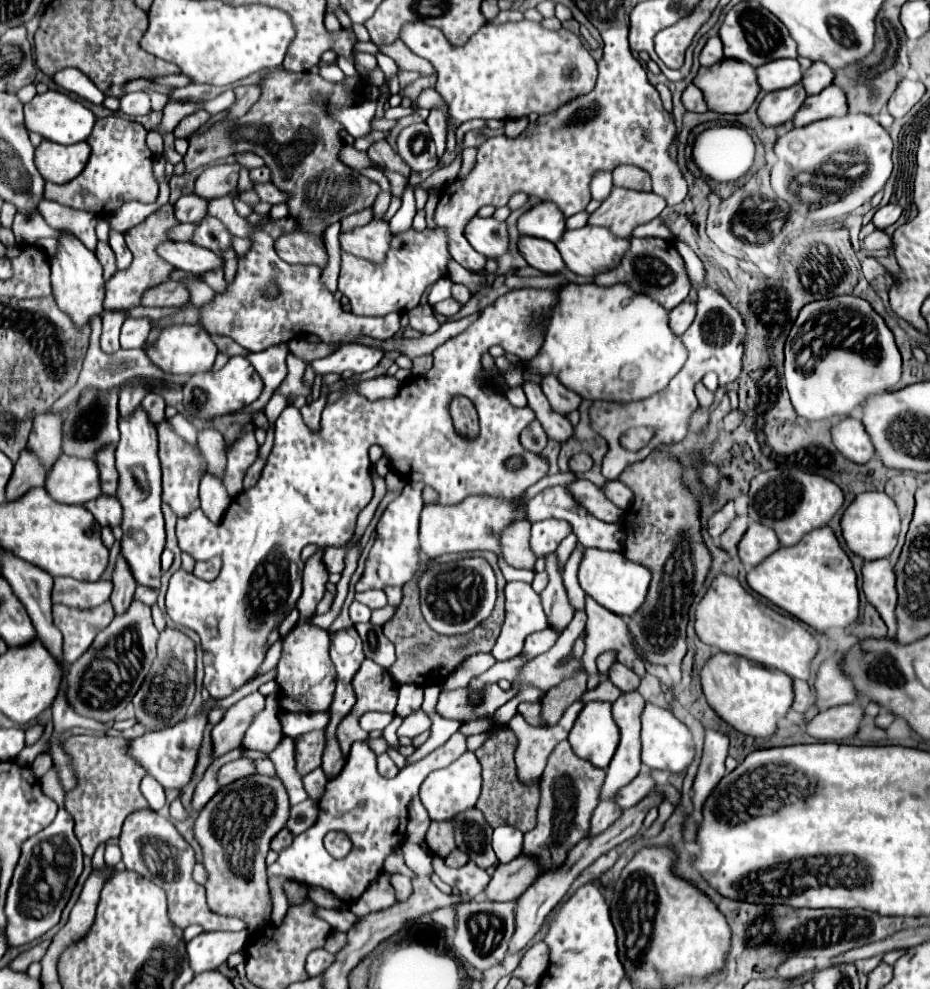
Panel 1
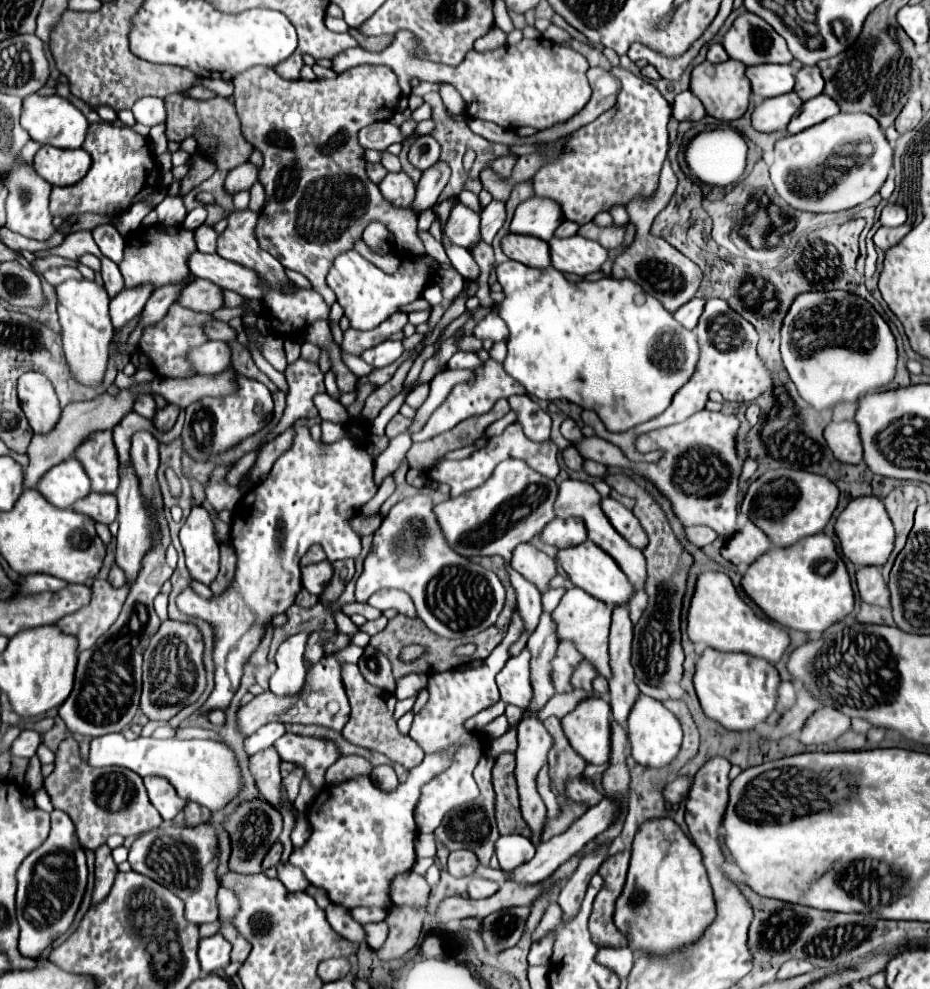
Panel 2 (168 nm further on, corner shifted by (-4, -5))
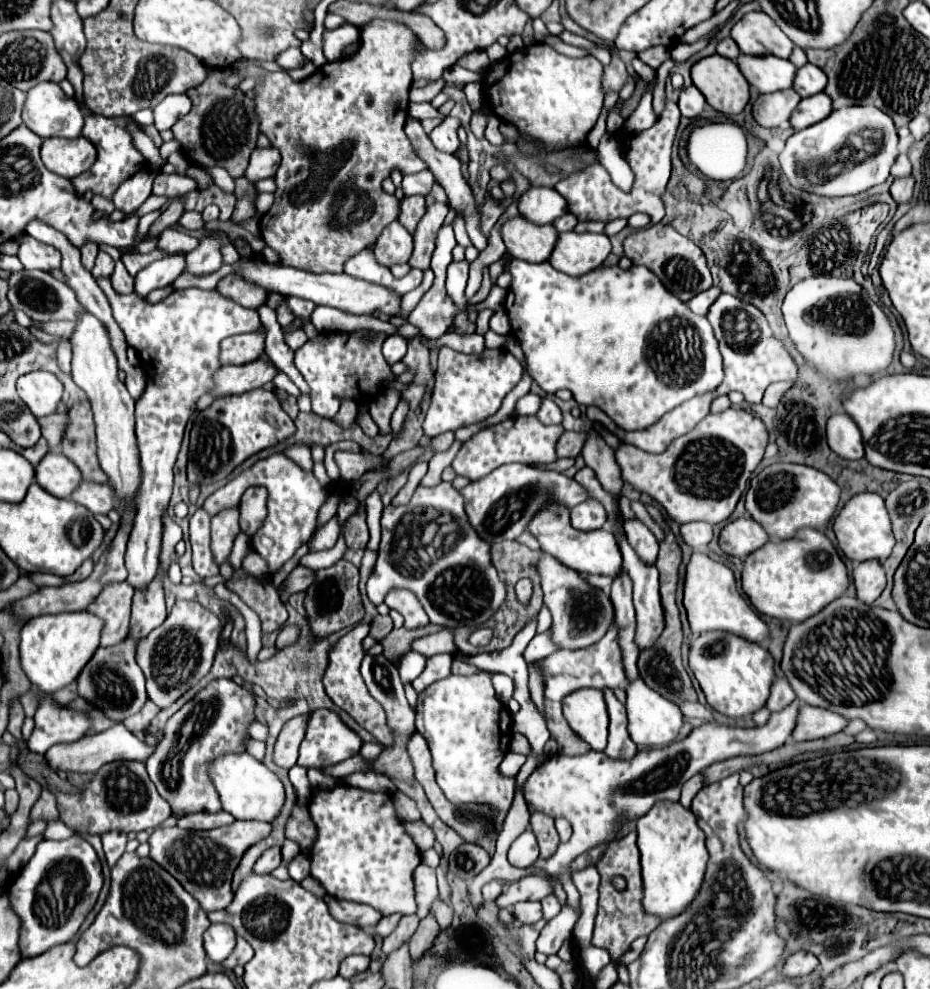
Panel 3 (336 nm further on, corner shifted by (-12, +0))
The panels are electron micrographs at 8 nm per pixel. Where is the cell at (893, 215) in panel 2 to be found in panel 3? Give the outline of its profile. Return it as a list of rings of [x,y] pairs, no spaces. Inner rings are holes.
[[[912,177],[894,179],[894,183],[890,187],[890,195],[894,197],[896,203],[910,203],[912,201],[912,187],[914,187],[914,179]]]

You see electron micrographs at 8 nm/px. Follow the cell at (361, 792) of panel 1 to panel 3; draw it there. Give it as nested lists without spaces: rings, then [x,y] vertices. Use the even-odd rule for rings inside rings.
[[[338,785],[330,791],[316,791],[308,811],[318,827],[318,837],[310,849],[310,875],[324,885],[328,895],[372,905],[382,915],[416,913],[412,873],[422,859],[388,793]]]

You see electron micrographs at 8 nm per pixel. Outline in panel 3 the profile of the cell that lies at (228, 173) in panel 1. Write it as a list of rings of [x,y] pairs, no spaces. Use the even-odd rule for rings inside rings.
[[[274,147],[254,149],[252,157],[250,157],[250,163],[248,163],[248,169],[244,171],[244,177],[250,183],[256,183],[260,179],[268,179],[268,177],[272,177],[276,173],[278,165],[280,165],[278,149],[274,149]]]

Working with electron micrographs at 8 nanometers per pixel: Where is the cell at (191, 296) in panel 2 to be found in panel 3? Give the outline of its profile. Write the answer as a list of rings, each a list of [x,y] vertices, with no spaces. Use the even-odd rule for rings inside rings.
[[[226,275],[218,281],[216,285],[216,291],[222,295],[222,297],[228,297],[232,301],[236,301],[238,305],[242,307],[260,307],[266,303],[266,297],[268,297],[268,291],[258,287],[258,285],[250,285],[246,281],[242,281],[242,277],[238,275]]]

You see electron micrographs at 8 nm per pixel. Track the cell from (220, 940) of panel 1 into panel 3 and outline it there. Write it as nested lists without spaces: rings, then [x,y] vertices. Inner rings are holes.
[[[210,925],[208,931],[204,933],[204,949],[210,961],[222,963],[236,945],[236,933],[230,925]]]

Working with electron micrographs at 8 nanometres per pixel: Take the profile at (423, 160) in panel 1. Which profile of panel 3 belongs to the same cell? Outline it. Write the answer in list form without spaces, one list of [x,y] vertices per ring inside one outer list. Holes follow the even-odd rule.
[[[446,117],[432,133],[430,133],[430,141],[434,143],[434,147],[438,147],[438,151],[442,153],[456,153],[456,149],[460,147],[456,129],[460,127],[458,119],[454,117]]]

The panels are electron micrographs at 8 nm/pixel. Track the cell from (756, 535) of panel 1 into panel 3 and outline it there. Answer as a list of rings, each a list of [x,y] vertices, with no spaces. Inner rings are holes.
[[[750,515],[728,523],[720,533],[720,547],[732,557],[746,559],[750,553],[768,543],[768,533]]]

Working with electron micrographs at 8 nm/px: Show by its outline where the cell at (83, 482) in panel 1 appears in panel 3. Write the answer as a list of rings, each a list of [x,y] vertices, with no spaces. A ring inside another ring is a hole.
[[[48,453],[36,467],[36,483],[50,495],[66,499],[80,485],[82,473],[62,453]]]

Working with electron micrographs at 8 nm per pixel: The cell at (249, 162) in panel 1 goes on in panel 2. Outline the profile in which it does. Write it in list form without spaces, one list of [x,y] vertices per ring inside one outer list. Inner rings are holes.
[[[170,94],[170,98],[164,98],[164,100],[168,108],[168,120],[166,120],[168,140],[182,142],[184,138],[194,136],[198,144],[198,152],[206,154],[206,158],[212,160],[218,170],[232,170],[248,162],[250,152],[254,148],[250,142],[244,140],[234,104],[228,98],[214,96],[210,100],[192,100],[190,96],[184,96],[184,94]]]

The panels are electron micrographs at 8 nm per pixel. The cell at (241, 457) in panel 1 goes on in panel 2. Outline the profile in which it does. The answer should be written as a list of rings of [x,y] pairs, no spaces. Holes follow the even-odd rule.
[[[300,356],[296,362],[286,366],[284,376],[290,384],[290,392],[286,396],[288,406],[284,410],[280,424],[274,428],[274,432],[268,436],[268,440],[272,440],[282,430],[292,426],[296,420],[318,418],[318,410],[314,406],[314,396],[318,392],[326,392],[324,374],[322,374],[318,362],[310,362]]]

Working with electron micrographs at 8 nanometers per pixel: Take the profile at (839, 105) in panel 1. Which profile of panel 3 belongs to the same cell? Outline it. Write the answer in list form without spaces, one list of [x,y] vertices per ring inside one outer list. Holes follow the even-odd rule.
[[[816,93],[800,101],[798,109],[790,117],[790,123],[796,131],[800,131],[826,119],[830,113],[832,113],[832,99],[826,93]]]

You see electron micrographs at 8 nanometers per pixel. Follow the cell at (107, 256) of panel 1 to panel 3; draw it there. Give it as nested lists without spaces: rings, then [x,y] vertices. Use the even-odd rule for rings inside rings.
[[[116,261],[114,273],[112,273],[112,287],[116,289],[116,293],[132,293],[134,291],[134,277],[130,273],[126,273],[126,267],[122,265],[122,261]]]

